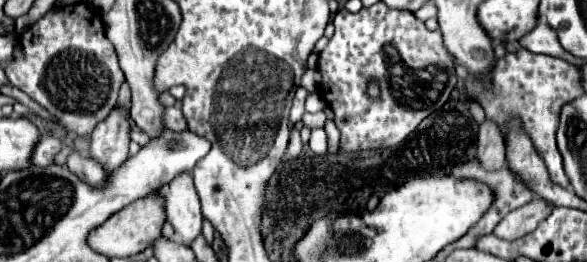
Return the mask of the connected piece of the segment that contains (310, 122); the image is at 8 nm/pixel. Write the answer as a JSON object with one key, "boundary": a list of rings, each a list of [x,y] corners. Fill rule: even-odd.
{"boundary":[[[318,112],[318,114],[304,114],[304,124],[308,128],[324,128],[326,124],[326,114],[324,112]]]}

